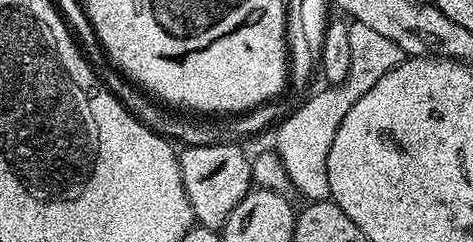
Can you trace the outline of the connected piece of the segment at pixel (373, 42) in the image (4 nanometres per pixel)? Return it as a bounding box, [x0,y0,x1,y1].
[273,22,404,201]

